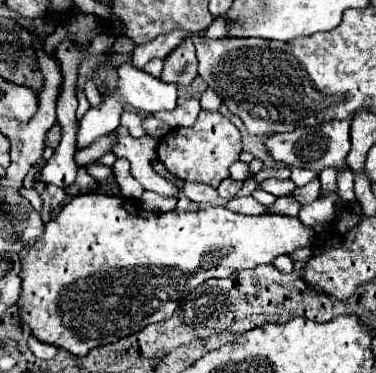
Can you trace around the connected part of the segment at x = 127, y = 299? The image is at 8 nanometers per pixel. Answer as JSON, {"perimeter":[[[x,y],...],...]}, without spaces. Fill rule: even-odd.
{"perimeter":[[[85,193],[85,195],[77,195],[75,199],[71,199],[67,205],[63,205],[63,209],[57,213],[57,217],[53,217],[49,223],[45,223],[45,231],[43,235],[35,241],[35,245],[31,245],[27,249],[27,255],[21,259],[21,295],[17,299],[17,309],[19,309],[19,325],[21,327],[29,327],[31,335],[37,337],[41,343],[47,345],[55,345],[59,349],[65,349],[69,353],[73,353],[75,357],[83,357],[87,355],[91,349],[119,341],[127,335],[133,335],[141,329],[145,329],[151,323],[159,323],[171,317],[171,313],[175,311],[175,307],[179,305],[179,301],[183,297],[187,297],[197,285],[201,285],[203,281],[211,279],[211,277],[229,277],[235,269],[253,269],[257,265],[265,265],[265,263],[273,263],[275,257],[279,255],[291,255],[295,249],[301,247],[311,247],[315,239],[315,233],[311,227],[303,225],[299,221],[299,217],[287,217],[287,215],[259,215],[259,217],[249,217],[249,215],[241,215],[241,213],[233,213],[223,205],[215,205],[215,207],[205,207],[197,213],[155,213],[155,211],[147,211],[141,207],[139,201],[133,199],[117,199],[111,195],[101,195],[101,193]]]}

